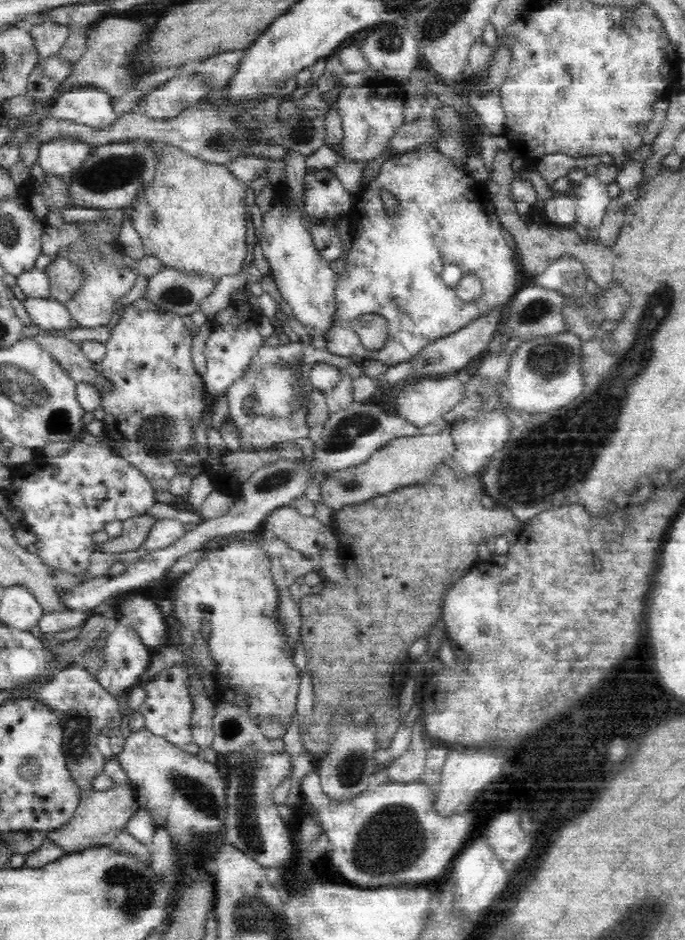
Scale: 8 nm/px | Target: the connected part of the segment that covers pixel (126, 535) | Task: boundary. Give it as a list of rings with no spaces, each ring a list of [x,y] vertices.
[[[143,516],[125,518],[122,523],[122,530],[118,537],[109,538],[106,542],[95,544],[94,550],[104,550],[106,552],[120,553],[131,551],[145,544],[154,520],[148,520]]]

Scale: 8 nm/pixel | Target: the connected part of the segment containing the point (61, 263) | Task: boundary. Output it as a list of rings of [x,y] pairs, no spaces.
[[[60,254],[50,255],[43,269],[49,296],[64,302],[78,284],[78,273],[69,265],[69,262]]]

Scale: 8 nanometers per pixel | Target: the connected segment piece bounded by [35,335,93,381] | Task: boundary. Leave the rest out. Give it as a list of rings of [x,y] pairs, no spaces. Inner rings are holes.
[[[53,335],[35,336],[38,342],[53,355],[73,380],[87,381],[93,377],[90,359],[78,342]]]

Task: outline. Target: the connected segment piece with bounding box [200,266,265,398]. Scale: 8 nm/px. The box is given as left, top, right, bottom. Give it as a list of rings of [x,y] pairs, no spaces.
[[[244,267],[240,268],[237,274],[243,274],[245,281],[237,287],[232,287],[228,293],[225,305],[213,311],[208,311],[206,324],[210,324],[211,334],[206,338],[202,346],[202,356],[204,356],[204,373],[200,374],[205,389],[211,397],[217,397],[225,391],[235,380],[238,380],[242,373],[254,363],[258,348],[264,344],[265,338],[258,330],[258,312],[248,301],[249,284],[246,278],[247,272]]]

